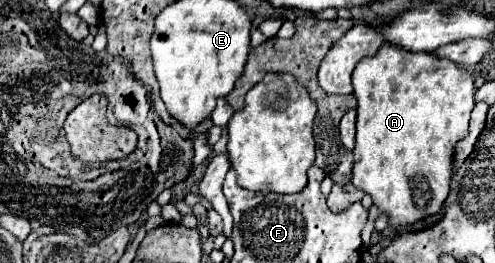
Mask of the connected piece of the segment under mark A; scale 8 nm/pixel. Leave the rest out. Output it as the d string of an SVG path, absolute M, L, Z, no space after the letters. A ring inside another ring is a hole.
M383 44L375 58L363 58L353 72L353 88L357 98L357 144L351 184L373 198L373 204L389 216L389 226L419 222L439 214L449 196L449 180L453 174L453 148L469 134L469 114L475 106L473 76L455 62L437 58L427 52L407 52L399 46Z

